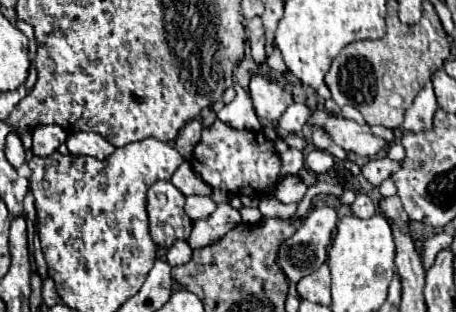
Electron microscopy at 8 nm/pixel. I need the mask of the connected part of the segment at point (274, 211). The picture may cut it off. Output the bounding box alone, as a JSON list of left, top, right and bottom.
[258,195,298,220]

